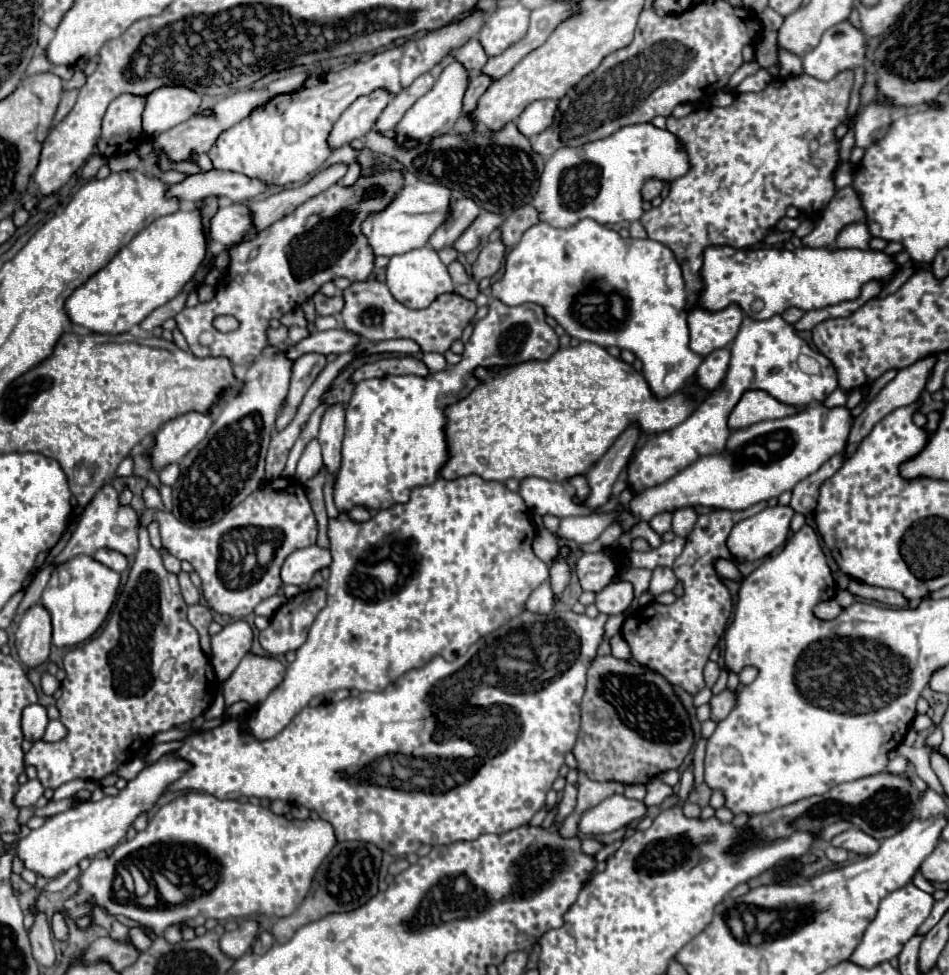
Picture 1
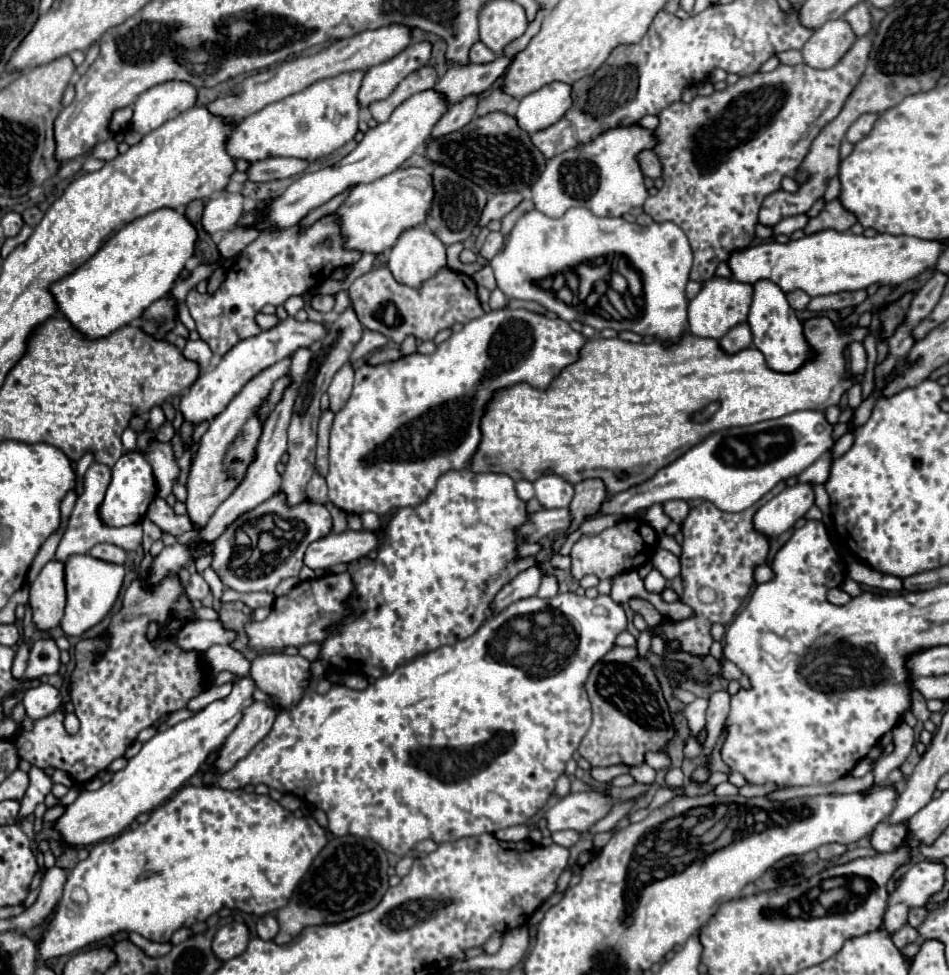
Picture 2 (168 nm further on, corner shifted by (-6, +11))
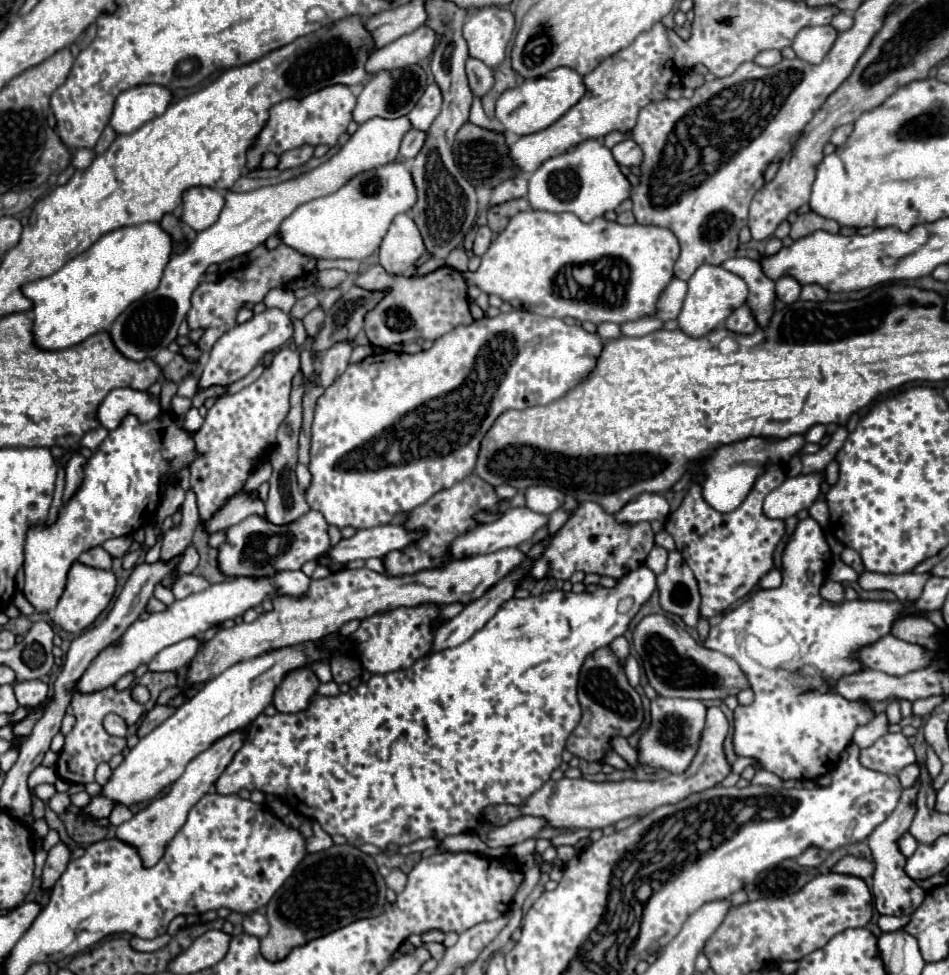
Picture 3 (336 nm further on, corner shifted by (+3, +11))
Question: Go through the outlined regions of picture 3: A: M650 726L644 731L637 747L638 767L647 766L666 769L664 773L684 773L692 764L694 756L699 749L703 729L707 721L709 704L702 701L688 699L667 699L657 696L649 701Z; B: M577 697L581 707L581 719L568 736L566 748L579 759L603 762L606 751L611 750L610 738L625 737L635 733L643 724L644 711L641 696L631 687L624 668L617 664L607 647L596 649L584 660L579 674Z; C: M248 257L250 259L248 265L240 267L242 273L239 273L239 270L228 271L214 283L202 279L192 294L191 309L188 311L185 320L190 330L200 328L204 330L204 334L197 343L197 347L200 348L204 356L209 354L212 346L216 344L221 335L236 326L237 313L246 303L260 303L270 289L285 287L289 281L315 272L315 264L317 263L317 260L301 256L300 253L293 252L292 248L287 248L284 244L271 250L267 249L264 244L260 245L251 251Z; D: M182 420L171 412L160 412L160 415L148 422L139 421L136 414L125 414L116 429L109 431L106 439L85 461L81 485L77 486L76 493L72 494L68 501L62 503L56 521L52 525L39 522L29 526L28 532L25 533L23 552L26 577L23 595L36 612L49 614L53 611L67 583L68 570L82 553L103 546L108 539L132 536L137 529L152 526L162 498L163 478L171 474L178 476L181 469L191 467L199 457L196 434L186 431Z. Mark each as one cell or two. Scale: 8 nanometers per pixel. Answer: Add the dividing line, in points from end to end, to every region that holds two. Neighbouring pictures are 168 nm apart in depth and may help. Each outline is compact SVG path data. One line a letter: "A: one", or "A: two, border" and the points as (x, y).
A: one
B: one
C: one
D: one

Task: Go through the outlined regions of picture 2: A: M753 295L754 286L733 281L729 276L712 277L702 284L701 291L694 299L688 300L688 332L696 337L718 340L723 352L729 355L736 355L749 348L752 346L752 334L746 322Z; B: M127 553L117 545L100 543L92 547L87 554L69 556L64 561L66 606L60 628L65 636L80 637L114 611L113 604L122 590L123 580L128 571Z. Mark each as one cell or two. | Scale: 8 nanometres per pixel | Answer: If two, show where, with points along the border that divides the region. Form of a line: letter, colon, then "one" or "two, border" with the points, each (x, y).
A: two, border (745, 323), (733, 326), (718, 340)
B: two, border (88, 554), (102, 560), (126, 565)

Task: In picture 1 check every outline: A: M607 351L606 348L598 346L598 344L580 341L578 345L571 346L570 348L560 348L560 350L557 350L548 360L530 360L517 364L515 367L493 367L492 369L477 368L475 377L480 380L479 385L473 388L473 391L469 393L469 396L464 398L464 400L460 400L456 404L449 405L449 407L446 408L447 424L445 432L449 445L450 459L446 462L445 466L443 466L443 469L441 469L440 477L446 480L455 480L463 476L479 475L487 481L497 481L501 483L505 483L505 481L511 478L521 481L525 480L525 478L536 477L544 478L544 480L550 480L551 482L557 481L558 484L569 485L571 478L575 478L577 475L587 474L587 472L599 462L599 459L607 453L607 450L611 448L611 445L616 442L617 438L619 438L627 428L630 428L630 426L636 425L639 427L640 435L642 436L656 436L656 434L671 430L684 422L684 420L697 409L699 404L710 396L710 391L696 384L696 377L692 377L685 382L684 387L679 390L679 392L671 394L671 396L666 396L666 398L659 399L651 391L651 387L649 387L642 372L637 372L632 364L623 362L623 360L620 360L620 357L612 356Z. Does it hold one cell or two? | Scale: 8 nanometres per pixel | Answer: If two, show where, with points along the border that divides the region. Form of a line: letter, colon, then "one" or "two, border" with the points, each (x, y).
A: one

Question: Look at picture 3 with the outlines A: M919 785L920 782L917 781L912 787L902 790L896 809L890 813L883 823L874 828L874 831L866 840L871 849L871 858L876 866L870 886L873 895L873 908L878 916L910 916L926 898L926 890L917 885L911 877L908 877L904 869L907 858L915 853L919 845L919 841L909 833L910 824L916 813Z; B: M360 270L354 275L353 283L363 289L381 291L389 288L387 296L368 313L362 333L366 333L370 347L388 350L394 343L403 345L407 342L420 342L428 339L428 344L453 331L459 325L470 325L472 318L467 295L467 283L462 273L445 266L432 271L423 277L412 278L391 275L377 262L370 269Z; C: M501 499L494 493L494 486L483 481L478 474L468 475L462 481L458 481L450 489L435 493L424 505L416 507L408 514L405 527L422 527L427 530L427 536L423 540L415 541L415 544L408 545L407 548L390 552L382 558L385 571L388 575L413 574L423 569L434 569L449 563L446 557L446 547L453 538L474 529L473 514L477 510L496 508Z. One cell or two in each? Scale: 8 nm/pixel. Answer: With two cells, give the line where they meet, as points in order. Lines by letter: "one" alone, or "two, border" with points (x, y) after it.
A: two, border (908, 832), (898, 840), (899, 849), (907, 857)
B: one
C: one

